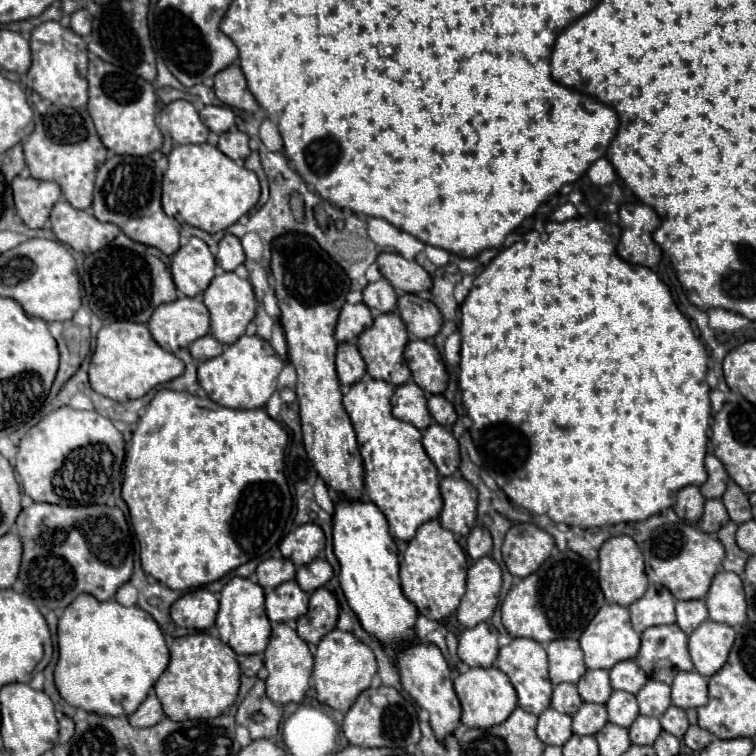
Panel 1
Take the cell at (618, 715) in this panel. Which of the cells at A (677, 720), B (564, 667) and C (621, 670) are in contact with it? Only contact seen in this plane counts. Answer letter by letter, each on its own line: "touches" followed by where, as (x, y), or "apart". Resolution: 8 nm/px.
A: apart
B: apart
C: touches (625, 691)

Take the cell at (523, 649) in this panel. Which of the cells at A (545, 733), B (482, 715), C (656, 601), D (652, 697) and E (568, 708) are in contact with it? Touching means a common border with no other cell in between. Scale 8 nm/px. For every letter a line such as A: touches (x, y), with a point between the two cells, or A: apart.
A: touches (543, 711)
B: touches (509, 681)
C: apart
D: apart
E: touches (550, 696)

